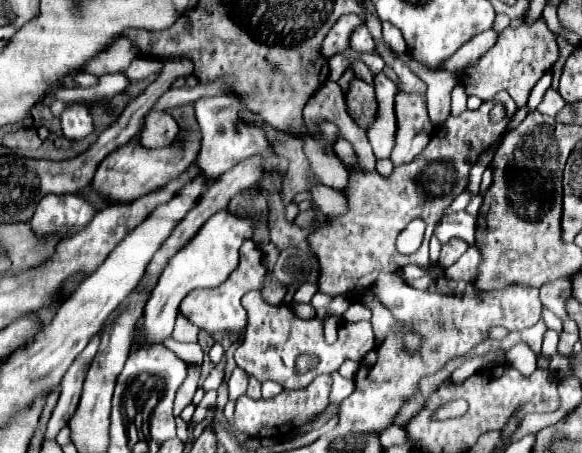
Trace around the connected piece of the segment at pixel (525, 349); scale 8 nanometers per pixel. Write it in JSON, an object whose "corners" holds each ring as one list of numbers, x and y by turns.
{"corners":[[517,344,507,352,507,362,523,376,531,376,537,370,537,356,527,344]]}

